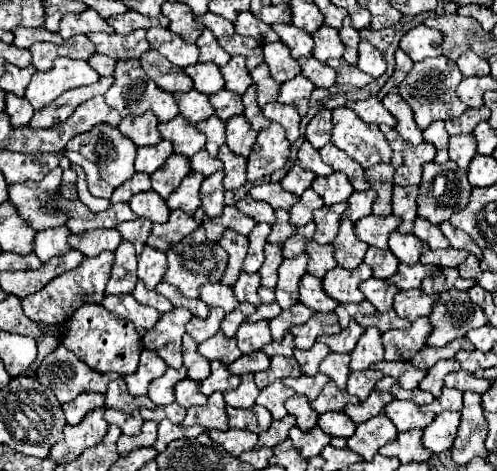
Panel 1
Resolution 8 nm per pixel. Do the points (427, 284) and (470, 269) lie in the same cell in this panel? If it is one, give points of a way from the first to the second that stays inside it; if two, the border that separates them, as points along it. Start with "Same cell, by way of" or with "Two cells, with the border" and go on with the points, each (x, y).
Two cells, with the border (458, 268), (460, 275), (464, 279), (477, 280)

